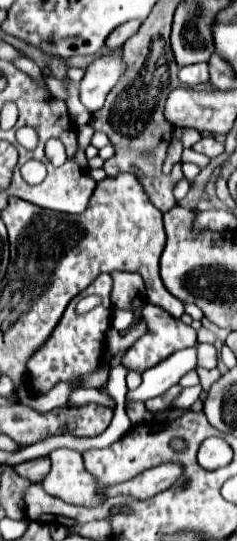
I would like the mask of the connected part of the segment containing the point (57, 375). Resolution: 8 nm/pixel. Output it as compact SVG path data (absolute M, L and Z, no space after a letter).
M100 274L84 292L82 296L88 294L100 294L104 298L102 306L86 312L86 314L76 314L74 306L68 306L66 312L60 318L60 324L52 332L52 338L44 344L44 350L38 350L28 360L28 380L30 380L30 390L36 394L42 394L44 390L52 388L56 382L72 382L72 386L78 386L80 374L88 374L100 366L102 356L104 356L104 340L106 340L106 330L110 328L110 318L112 318L112 302L110 302L110 290L112 290L112 278L110 274Z

